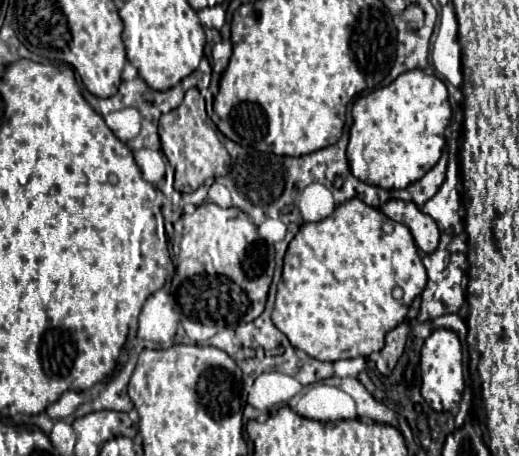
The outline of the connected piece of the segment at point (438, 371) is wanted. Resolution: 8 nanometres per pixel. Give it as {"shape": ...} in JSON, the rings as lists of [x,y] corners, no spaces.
{"shape":[[[436,328],[424,342],[420,352],[422,370],[422,396],[436,412],[448,412],[456,402],[460,402],[464,391],[464,368],[462,347],[458,334],[448,328]]]}

